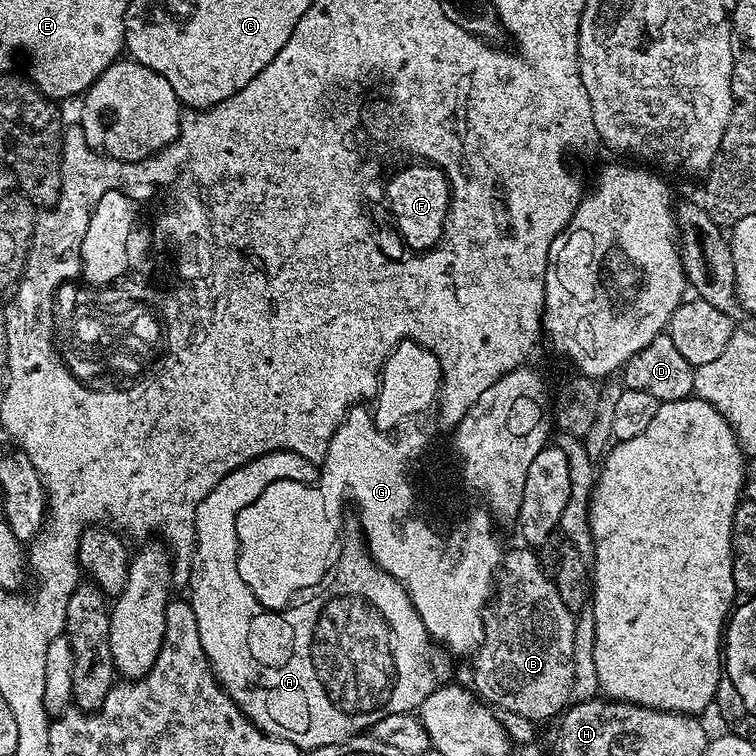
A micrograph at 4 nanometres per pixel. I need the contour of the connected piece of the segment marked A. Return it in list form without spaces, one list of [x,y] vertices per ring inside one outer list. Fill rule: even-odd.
[[[290,450],[271,452],[265,456],[254,458],[249,464],[243,464],[241,468],[236,468],[230,474],[226,474],[226,478],[222,478],[222,482],[218,482],[218,486],[214,486],[214,490],[210,490],[210,494],[206,494],[206,498],[202,498],[196,511],[196,553],[192,555],[190,563],[192,573],[188,576],[188,588],[192,591],[190,603],[194,610],[194,618],[198,618],[198,638],[202,638],[202,650],[206,650],[206,658],[210,662],[212,673],[216,675],[216,679],[220,681],[224,691],[228,693],[228,697],[244,711],[246,718],[254,726],[261,728],[265,734],[290,742],[302,750],[307,750],[323,746],[323,744],[332,744],[332,740],[337,742],[351,740],[353,736],[367,733],[378,721],[390,714],[402,714],[419,709],[421,702],[430,694],[434,694],[436,689],[449,679],[449,657],[443,651],[440,653],[432,649],[433,641],[428,635],[422,618],[414,610],[408,597],[408,591],[394,577],[386,574],[373,562],[363,539],[360,538],[356,538],[356,540],[348,538],[343,541],[340,560],[335,567],[335,580],[331,583],[332,594],[331,596],[323,595],[322,604],[310,607],[309,612],[306,612],[307,610],[303,607],[272,611],[260,604],[258,598],[247,588],[246,582],[242,580],[238,572],[236,554],[239,550],[239,542],[236,540],[235,519],[238,517],[238,512],[243,510],[244,504],[248,504],[248,500],[252,500],[252,496],[256,496],[256,492],[260,492],[260,488],[264,488],[264,484],[268,484],[268,480],[281,480],[282,478],[312,480],[312,468],[309,464],[304,464],[304,458]]]

